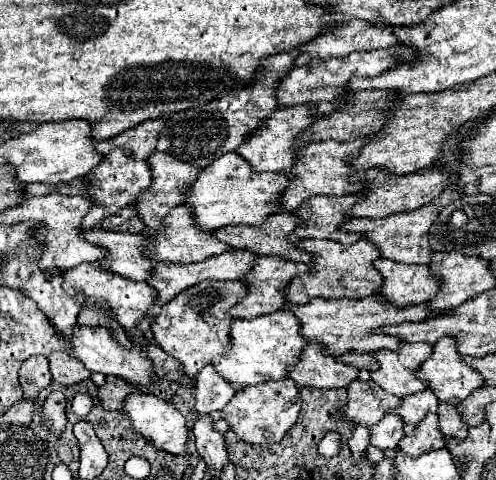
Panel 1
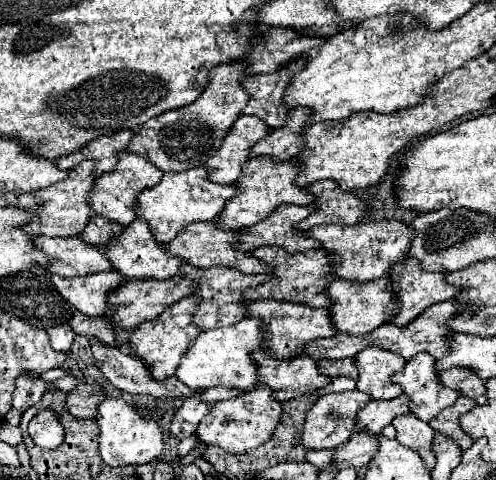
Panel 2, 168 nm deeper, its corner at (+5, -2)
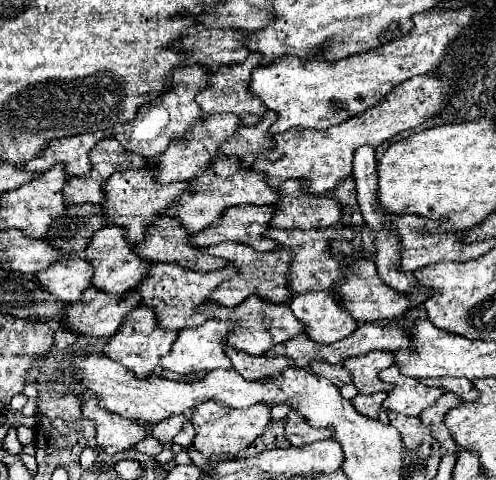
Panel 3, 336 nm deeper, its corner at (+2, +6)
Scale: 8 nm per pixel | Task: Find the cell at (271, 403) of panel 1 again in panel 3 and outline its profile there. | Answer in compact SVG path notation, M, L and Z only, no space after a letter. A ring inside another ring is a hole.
M204 402L192 412L192 426L196 430L196 438L192 446L198 452L202 452L206 458L212 454L236 456L238 450L250 446L250 442L254 442L264 432L268 422L270 422L270 406L266 404L254 404L244 410L232 410L218 402Z

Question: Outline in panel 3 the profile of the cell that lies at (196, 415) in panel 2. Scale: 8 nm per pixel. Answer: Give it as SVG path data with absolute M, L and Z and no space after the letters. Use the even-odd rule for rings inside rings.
M172 414L170 418L158 422L154 428L152 428L152 436L162 442L162 444L172 444L172 438L184 428L184 424L188 422L190 418L186 414Z

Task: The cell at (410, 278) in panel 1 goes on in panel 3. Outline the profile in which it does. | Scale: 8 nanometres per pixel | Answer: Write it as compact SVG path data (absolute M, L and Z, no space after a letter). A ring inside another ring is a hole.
M332 290L296 294L290 308L294 316L304 322L306 334L320 344L342 340L358 328L358 320L350 316L342 300Z

